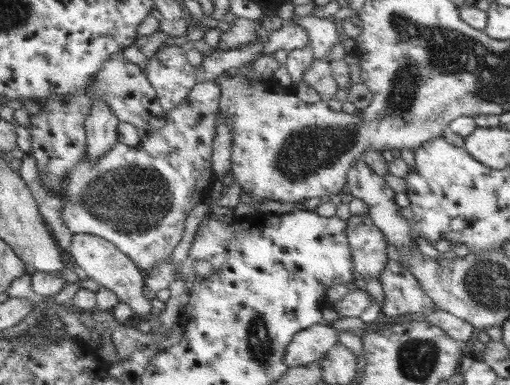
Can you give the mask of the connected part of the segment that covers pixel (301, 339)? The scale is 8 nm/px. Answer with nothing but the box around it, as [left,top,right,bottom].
[286,324,339,368]

